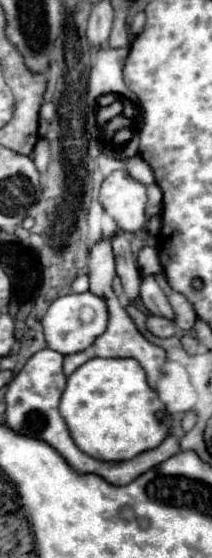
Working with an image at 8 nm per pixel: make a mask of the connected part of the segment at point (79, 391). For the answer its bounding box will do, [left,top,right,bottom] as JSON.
[60,358,172,460]

